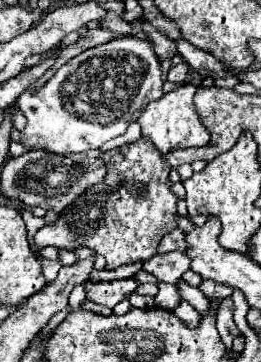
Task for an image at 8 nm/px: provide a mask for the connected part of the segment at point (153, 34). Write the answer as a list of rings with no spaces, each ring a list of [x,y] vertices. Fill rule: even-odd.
[[[143,24],[143,32],[147,34],[147,38],[153,42],[153,50],[155,54],[159,56],[159,60],[165,60],[165,58],[171,58],[177,54],[177,48],[175,48],[175,42],[169,40],[165,34],[161,34],[157,28],[153,28],[151,24]]]

